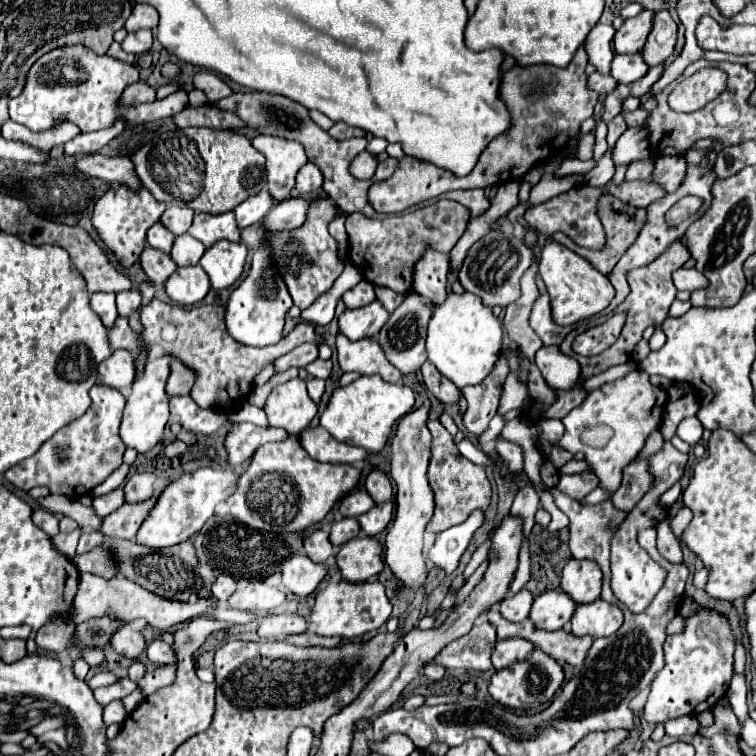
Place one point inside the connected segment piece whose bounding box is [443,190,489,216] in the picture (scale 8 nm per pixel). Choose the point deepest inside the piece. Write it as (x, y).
(474, 200)

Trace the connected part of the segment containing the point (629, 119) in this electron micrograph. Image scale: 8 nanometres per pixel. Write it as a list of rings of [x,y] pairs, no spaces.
[[[638,108],[635,111],[625,114],[625,121],[628,128],[644,125],[649,117],[650,112],[642,108]]]

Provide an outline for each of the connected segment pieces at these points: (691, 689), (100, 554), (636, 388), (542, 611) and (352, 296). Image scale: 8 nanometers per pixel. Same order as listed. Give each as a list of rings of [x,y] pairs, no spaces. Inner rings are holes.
[[[701,606],[691,616],[685,616],[681,634],[671,634],[665,644],[665,666],[651,682],[651,694],[645,704],[643,718],[647,722],[667,722],[685,714],[699,714],[717,706],[725,698],[733,678],[733,652],[735,636],[725,614]]]
[[[91,550],[87,554],[79,554],[73,558],[73,564],[77,566],[79,572],[91,572],[103,578],[115,576],[115,564],[107,554],[107,550]]]
[[[633,370],[627,376],[617,378],[613,382],[605,382],[601,388],[589,392],[589,396],[561,420],[565,426],[565,434],[559,440],[559,444],[565,450],[569,450],[571,454],[583,452],[585,460],[597,474],[599,484],[603,488],[615,492],[621,484],[621,480],[619,480],[621,470],[627,466],[627,462],[633,462],[637,458],[639,450],[645,446],[645,440],[651,436],[653,430],[657,430],[661,426],[665,406],[667,406],[665,392],[649,382],[649,374],[645,374],[643,370]],[[597,424],[605,424],[605,426],[613,428],[613,436],[603,448],[589,446],[581,440],[581,434],[587,428],[593,428]]]
[[[547,590],[535,598],[529,618],[541,630],[559,630],[571,620],[575,608],[577,604],[563,590]]]
[[[361,280],[357,286],[353,286],[351,290],[347,290],[343,294],[343,302],[349,310],[353,308],[361,308],[361,306],[367,306],[369,302],[375,300],[375,292],[373,292],[373,284],[367,282],[367,280]]]

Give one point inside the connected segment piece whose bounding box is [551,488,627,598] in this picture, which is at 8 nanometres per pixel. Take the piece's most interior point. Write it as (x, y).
(591, 528)

